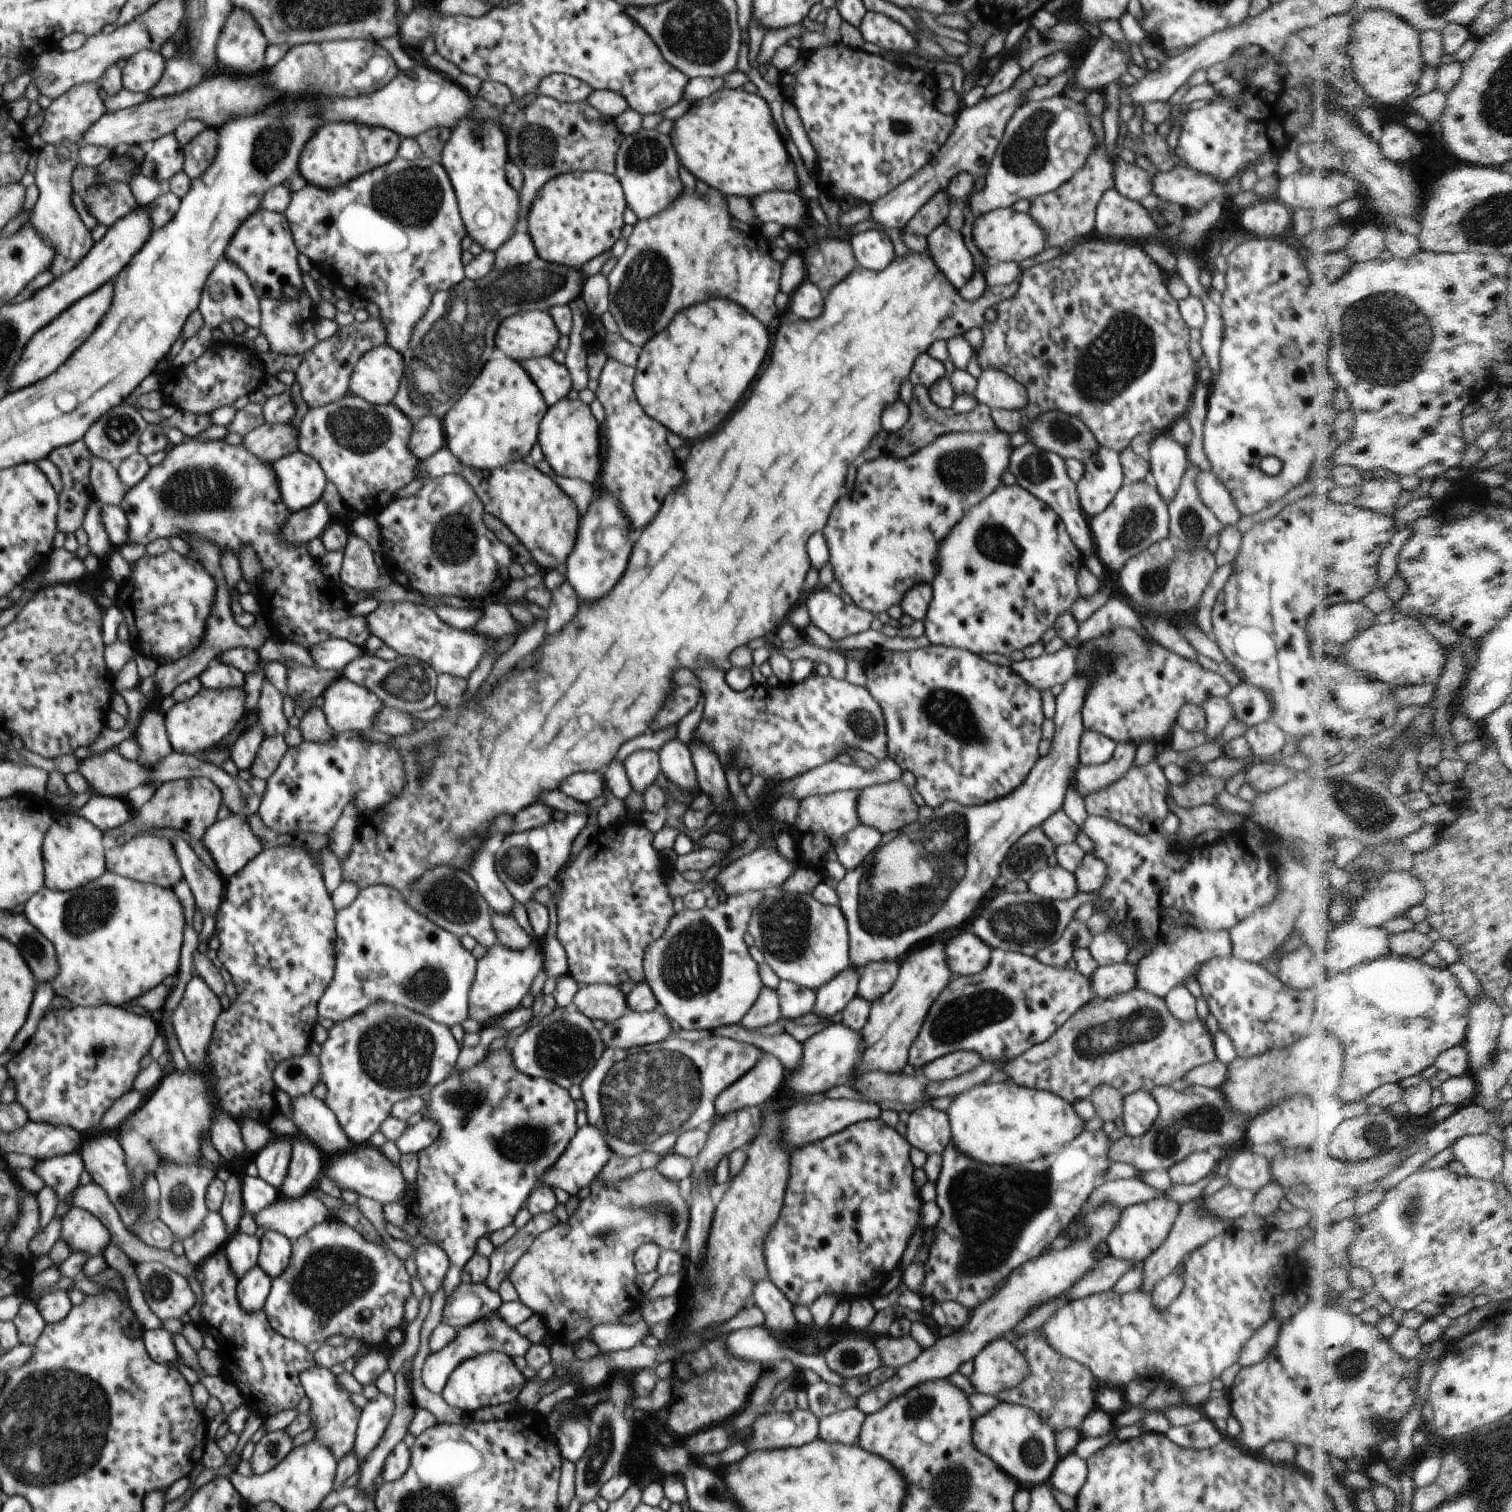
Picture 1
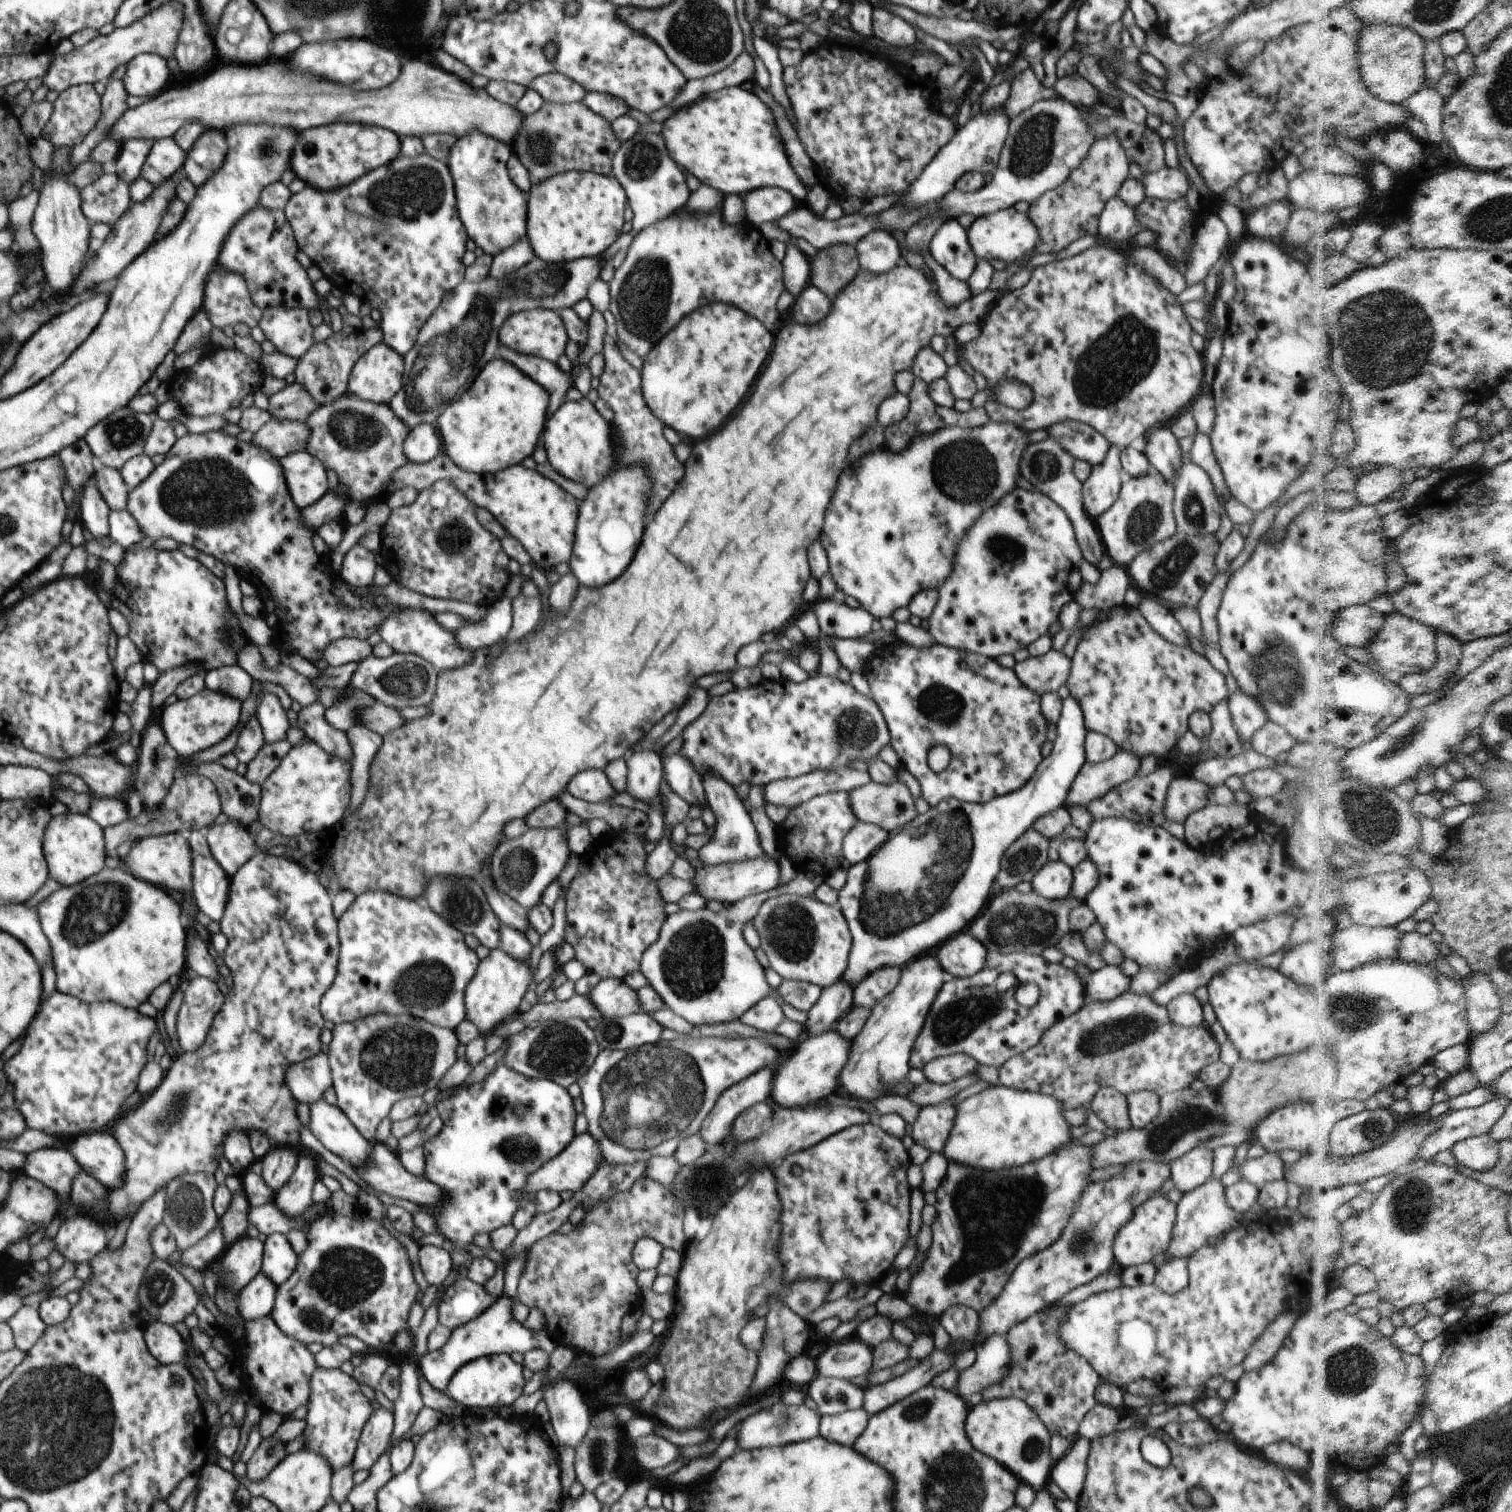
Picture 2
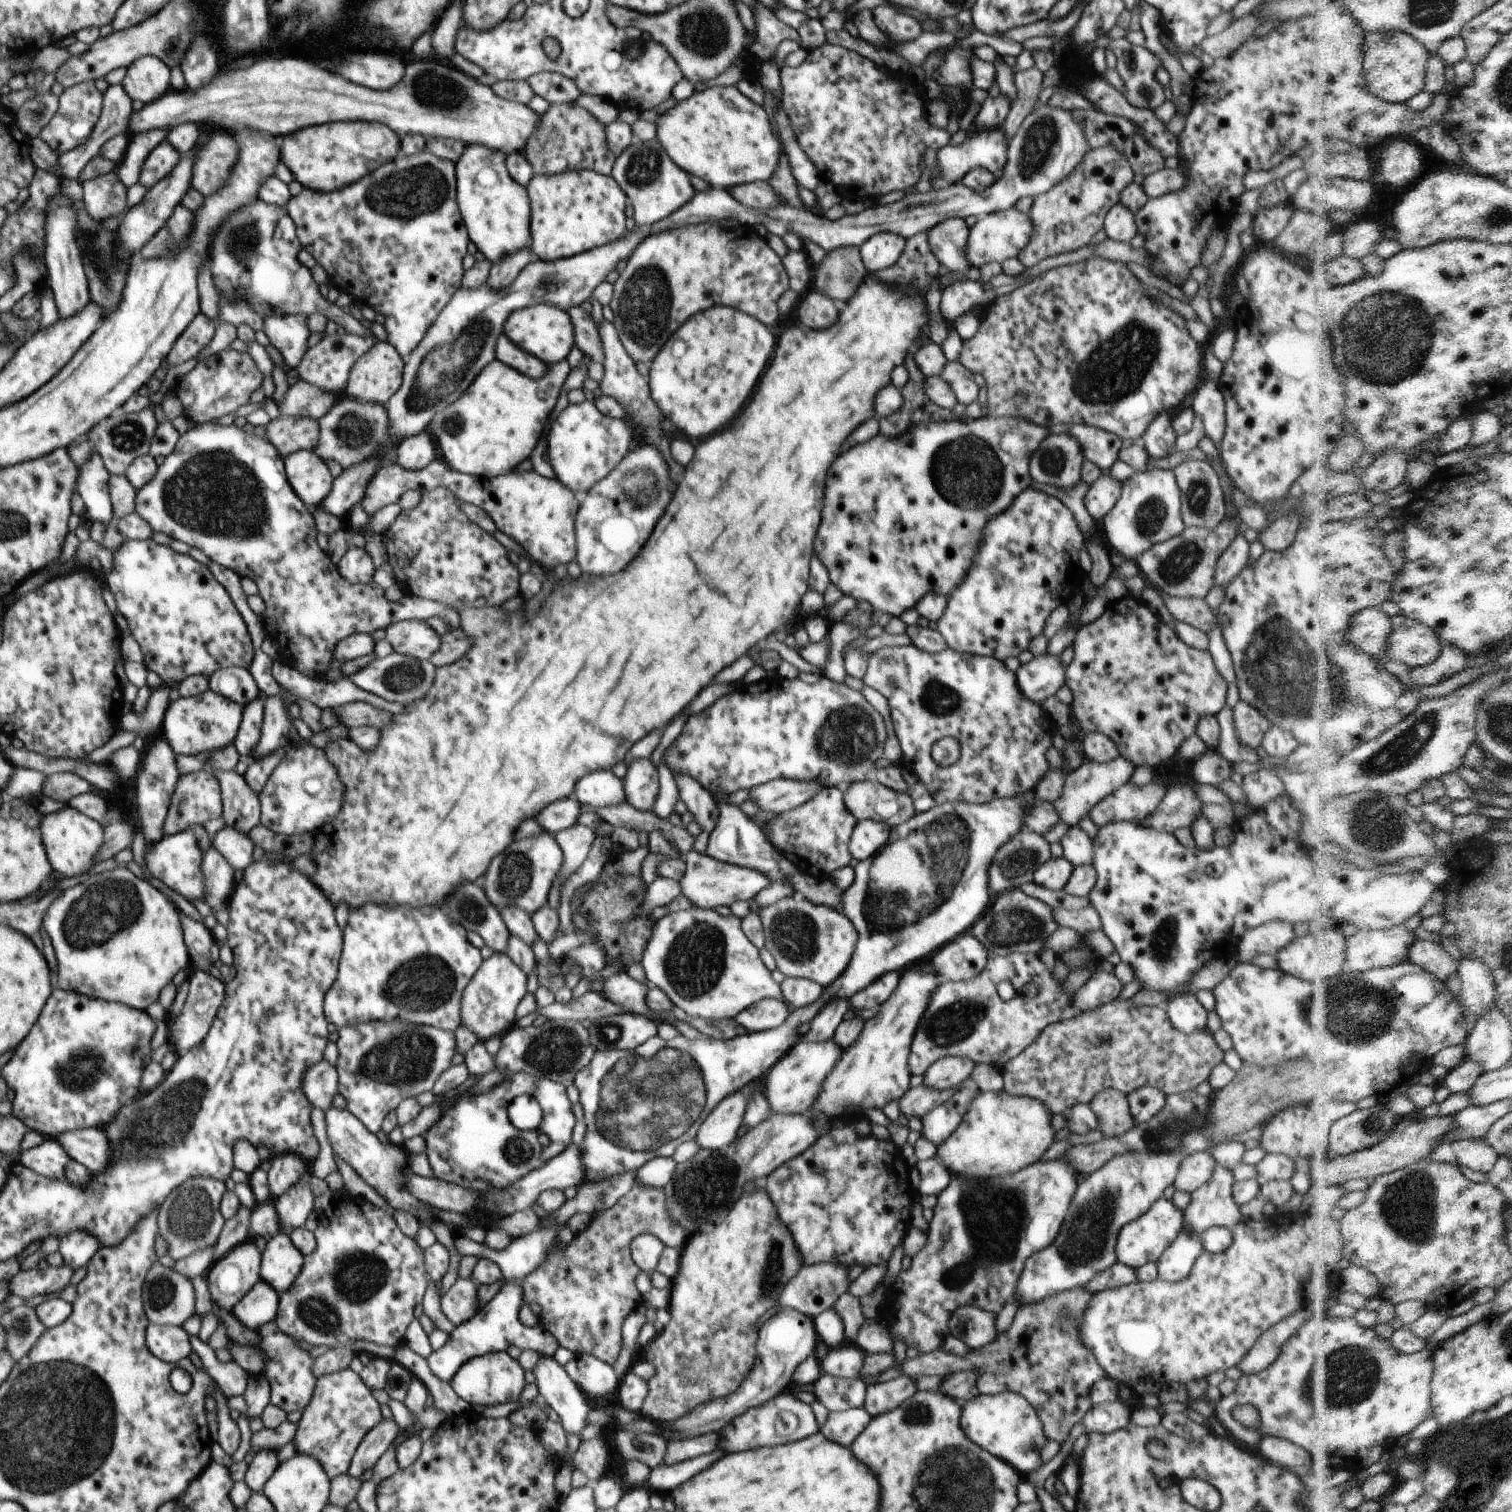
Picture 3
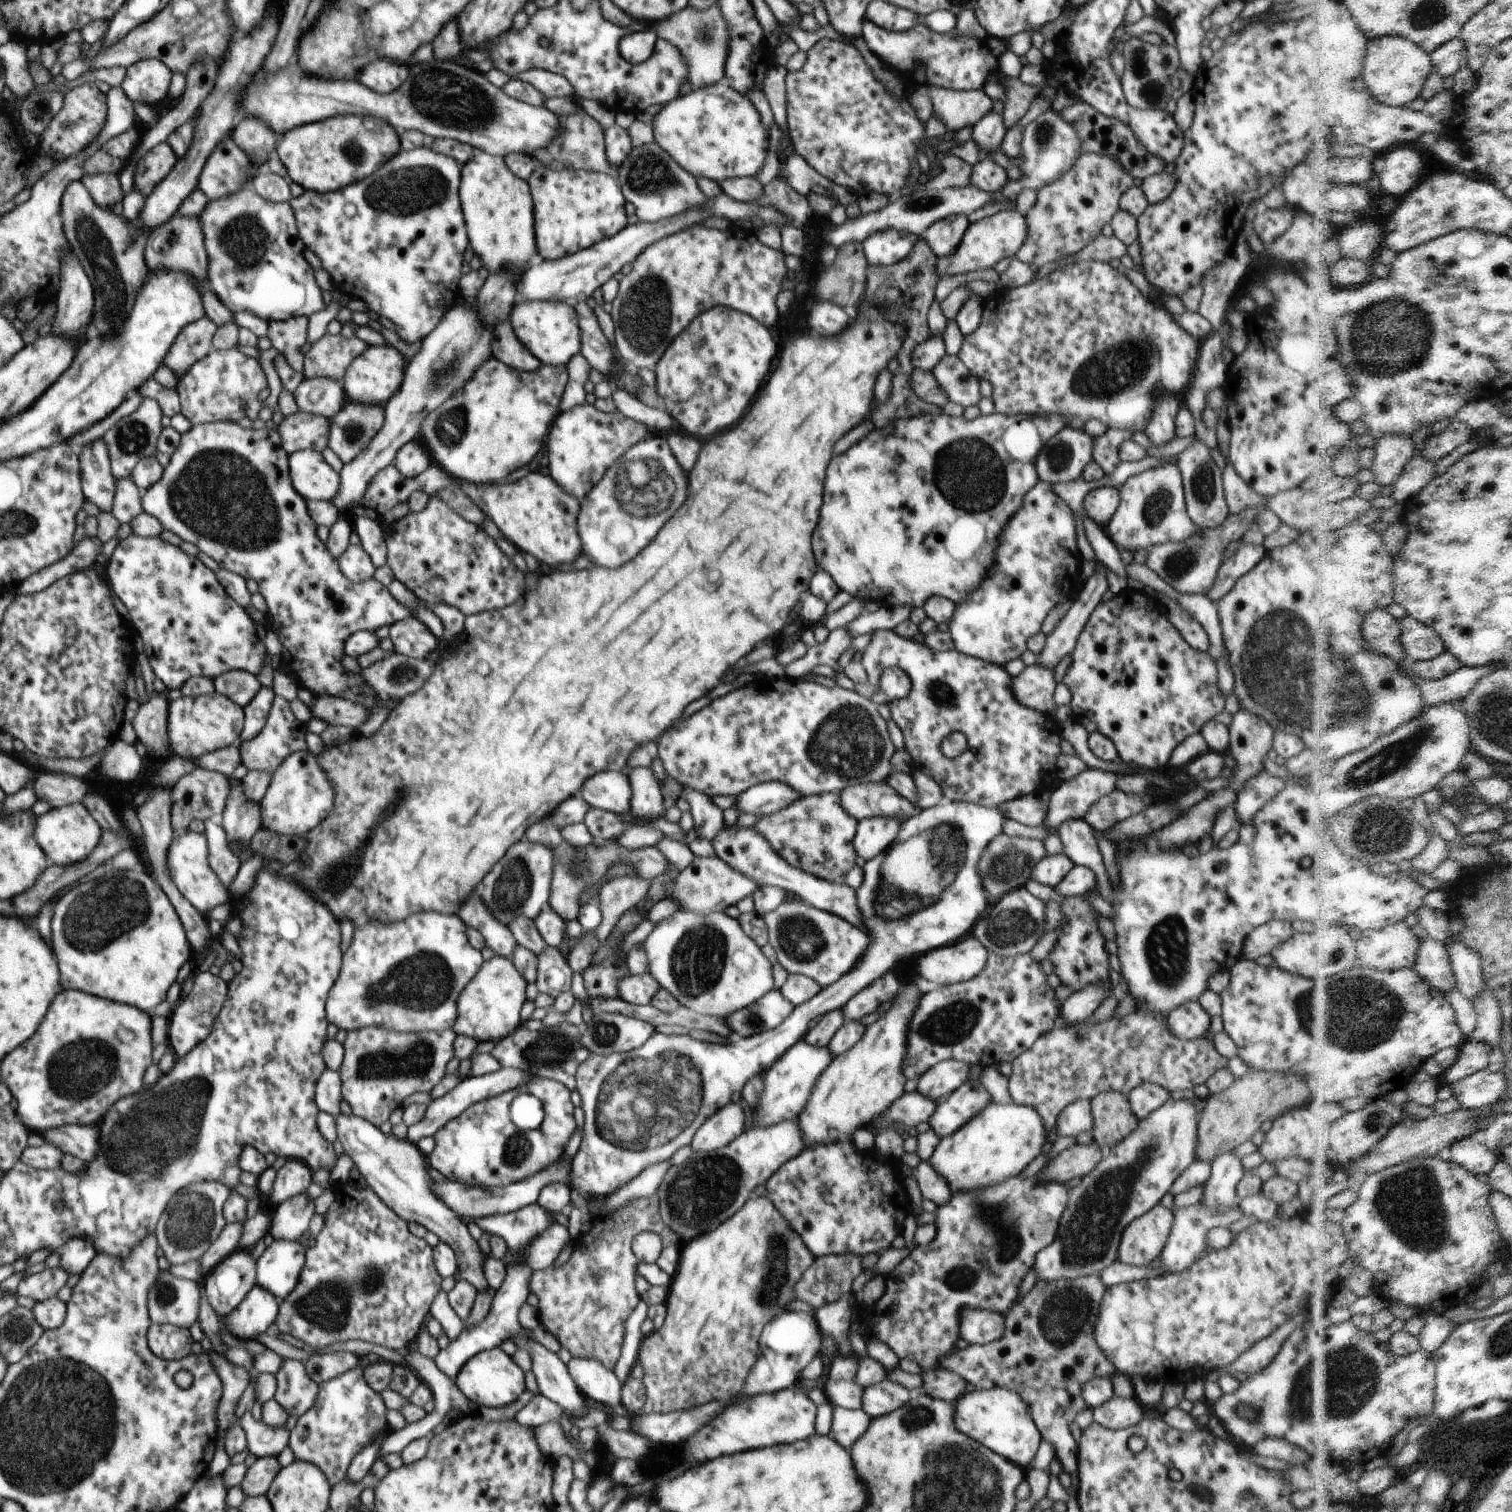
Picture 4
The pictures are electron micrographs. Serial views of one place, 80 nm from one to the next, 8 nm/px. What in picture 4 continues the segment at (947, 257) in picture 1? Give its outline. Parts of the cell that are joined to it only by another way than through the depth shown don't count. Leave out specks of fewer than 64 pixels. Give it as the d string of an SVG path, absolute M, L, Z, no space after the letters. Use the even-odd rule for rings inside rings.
M966 215L946 217L924 229L922 238L938 258L946 258L958 248L970 225Z

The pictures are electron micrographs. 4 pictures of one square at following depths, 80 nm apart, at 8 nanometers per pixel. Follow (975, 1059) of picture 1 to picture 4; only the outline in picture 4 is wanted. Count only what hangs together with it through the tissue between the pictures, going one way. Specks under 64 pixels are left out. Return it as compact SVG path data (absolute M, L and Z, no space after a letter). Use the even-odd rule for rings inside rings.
M954 1059L939 1062L918 1079L915 1090L924 1098L938 1103L970 1078L969 1070L973 1067Z

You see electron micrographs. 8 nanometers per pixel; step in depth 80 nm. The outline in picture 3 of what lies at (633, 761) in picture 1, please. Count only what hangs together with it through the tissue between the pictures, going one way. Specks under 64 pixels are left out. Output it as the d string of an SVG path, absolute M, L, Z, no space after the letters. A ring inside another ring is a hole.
M650 758L635 760L623 778L627 802L635 809L652 811L658 796L658 769Z

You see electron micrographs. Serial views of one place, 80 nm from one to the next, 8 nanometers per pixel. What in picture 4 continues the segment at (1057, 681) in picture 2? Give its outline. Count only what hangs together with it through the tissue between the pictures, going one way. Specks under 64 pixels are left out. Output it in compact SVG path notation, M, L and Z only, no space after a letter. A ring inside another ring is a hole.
M1038 664L1025 666L1020 674L1011 677L1011 690L1016 702L1052 717L1057 709L1053 697L1057 684L1055 671Z

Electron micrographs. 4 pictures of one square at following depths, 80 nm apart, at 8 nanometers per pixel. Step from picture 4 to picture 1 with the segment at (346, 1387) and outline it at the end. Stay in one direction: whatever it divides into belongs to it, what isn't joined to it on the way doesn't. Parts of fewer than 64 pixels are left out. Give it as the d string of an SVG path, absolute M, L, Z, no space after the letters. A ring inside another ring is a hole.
M314 1366L300 1373L300 1378L306 1396L311 1400L308 1416L311 1418L311 1424L316 1428L314 1440L327 1446L338 1462L355 1447L361 1408L352 1403L350 1399L352 1393L339 1385L337 1376L329 1368Z

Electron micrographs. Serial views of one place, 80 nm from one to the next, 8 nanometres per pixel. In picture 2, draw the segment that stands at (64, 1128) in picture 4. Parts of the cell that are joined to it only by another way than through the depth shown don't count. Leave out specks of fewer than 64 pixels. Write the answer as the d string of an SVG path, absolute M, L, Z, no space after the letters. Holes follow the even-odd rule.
M108 1130L90 1131L67 1139L66 1148L91 1174L108 1189L118 1188L125 1173L124 1153Z

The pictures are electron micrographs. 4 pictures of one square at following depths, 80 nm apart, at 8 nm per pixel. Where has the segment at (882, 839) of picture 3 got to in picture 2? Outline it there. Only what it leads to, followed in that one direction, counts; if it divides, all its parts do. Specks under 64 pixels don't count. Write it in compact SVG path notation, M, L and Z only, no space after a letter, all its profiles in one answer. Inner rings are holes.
M858 821L844 837L842 854L846 866L870 858L890 838L889 832L872 823Z

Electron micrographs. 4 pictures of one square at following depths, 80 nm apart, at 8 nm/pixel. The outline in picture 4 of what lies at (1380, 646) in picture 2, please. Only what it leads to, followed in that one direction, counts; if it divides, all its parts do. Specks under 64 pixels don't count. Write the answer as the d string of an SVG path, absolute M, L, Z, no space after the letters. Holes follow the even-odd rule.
M1412 615L1402 619L1402 640L1407 648L1408 659L1415 663L1438 658L1448 651L1445 638L1429 624L1414 618Z

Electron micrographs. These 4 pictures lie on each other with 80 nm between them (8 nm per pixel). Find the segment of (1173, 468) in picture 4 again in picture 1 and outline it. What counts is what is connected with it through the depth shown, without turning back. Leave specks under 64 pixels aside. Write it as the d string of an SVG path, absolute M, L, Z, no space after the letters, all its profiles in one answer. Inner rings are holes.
M1152 480L1124 482L1108 508L1088 520L1095 554L1103 563L1107 575L1116 576L1135 554L1140 554L1149 546L1168 538L1169 505Z

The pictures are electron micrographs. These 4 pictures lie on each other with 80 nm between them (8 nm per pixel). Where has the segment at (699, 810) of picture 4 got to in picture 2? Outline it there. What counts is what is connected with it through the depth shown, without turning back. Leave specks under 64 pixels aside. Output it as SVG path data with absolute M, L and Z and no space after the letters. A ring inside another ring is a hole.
M681 752L669 755L663 762L663 778L680 798L691 807L701 807L701 819L709 828L715 826L716 817L707 803L701 776L692 768L690 761Z

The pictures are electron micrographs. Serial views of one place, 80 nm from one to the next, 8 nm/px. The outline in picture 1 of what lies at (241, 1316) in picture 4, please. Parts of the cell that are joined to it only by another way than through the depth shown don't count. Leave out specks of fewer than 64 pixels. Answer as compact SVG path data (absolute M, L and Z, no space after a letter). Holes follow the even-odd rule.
M258 1265L237 1281L237 1297L247 1313L262 1311L270 1294L272 1279Z

